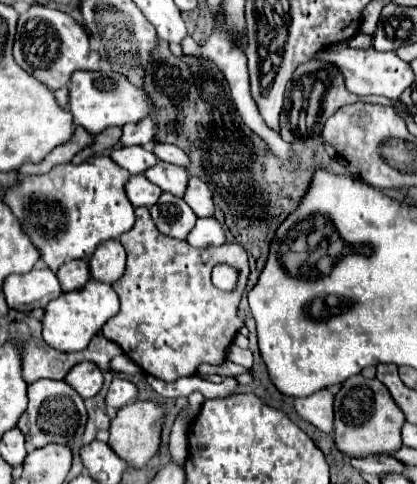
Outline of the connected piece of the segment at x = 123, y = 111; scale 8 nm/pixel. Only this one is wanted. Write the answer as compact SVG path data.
M76 72L70 80L68 92L68 112L74 116L74 126L86 128L90 134L100 134L110 126L124 126L128 122L140 122L144 116L152 114L152 104L144 90L128 84L124 76L116 72Z

